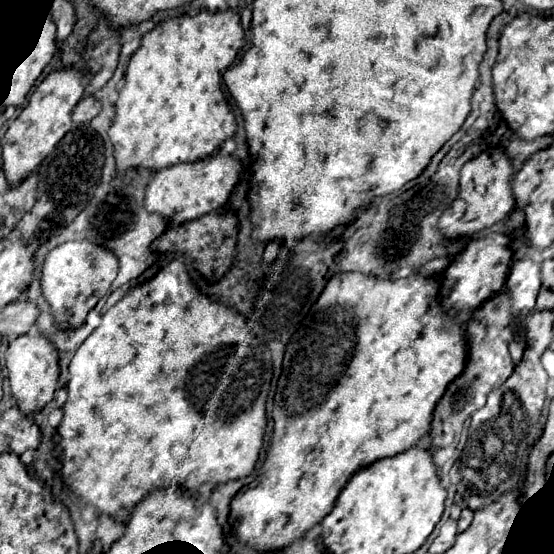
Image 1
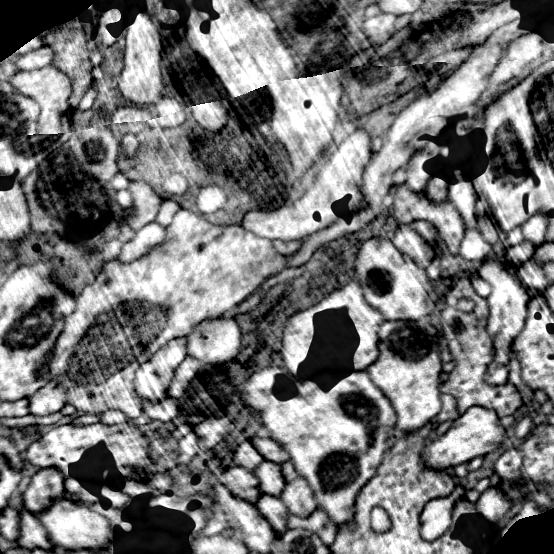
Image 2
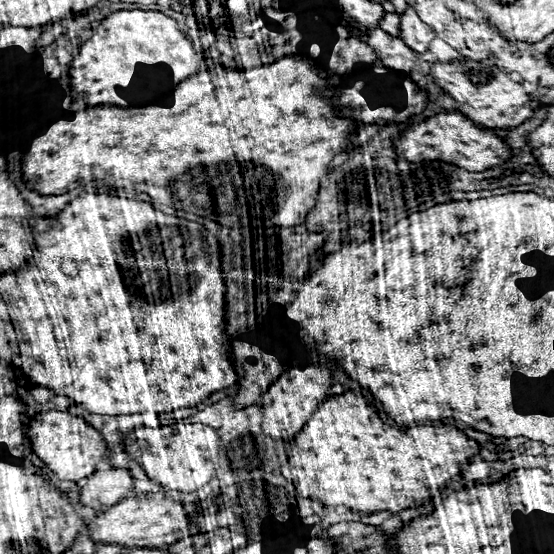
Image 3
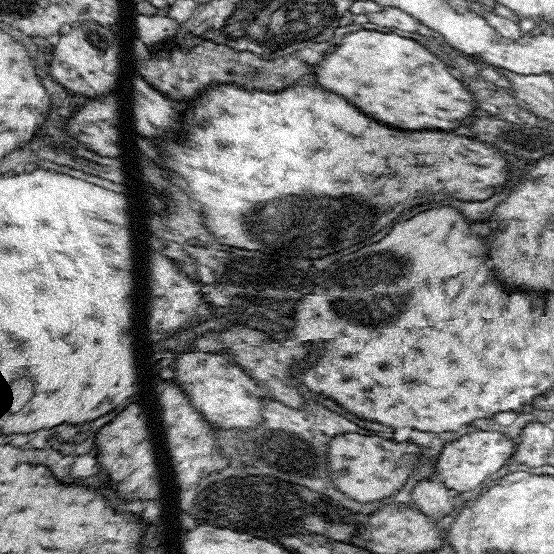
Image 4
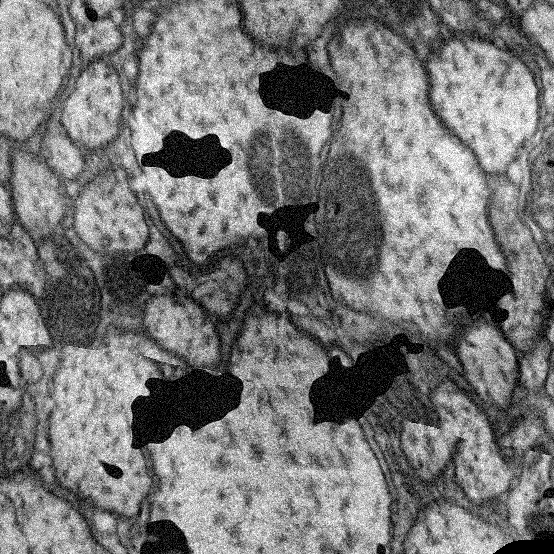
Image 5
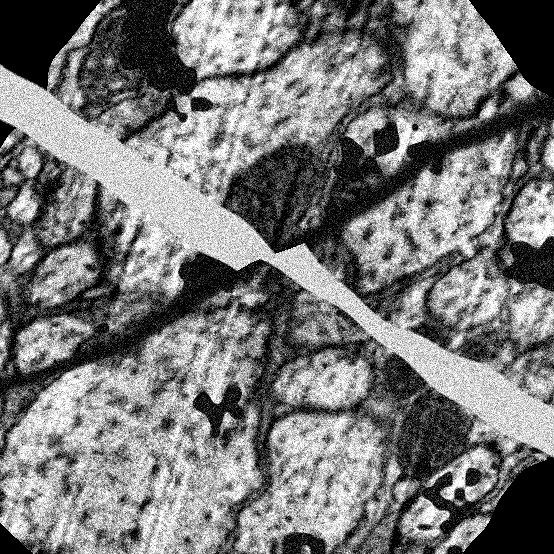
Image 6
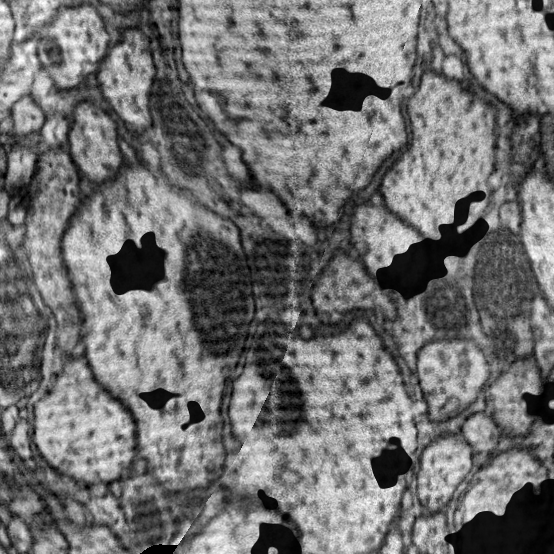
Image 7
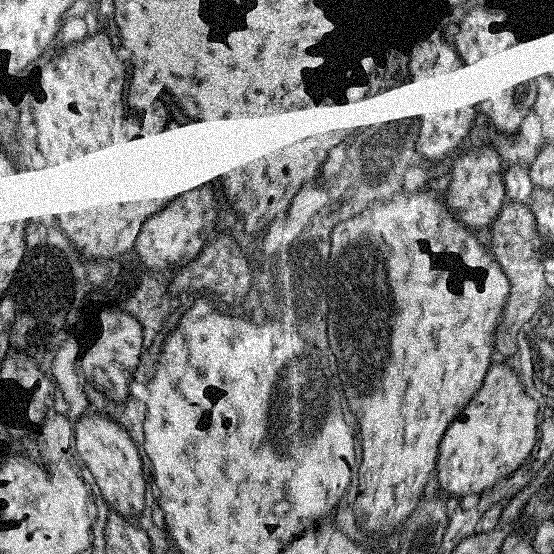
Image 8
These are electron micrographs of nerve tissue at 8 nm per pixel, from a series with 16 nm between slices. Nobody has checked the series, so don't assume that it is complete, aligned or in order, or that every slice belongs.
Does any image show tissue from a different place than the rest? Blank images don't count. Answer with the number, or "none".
2

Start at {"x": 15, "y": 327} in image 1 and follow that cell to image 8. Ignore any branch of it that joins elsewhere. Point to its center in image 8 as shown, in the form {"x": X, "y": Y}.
{"x": 58, "y": 436}

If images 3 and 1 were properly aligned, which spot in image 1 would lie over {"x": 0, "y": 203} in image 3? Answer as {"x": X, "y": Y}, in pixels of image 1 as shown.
{"x": 202, "y": 535}

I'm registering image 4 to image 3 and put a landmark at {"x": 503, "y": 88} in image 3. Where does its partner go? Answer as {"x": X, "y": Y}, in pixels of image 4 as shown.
{"x": 78, "y": 46}

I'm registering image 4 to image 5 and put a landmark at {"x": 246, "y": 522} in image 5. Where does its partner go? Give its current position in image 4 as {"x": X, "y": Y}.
{"x": 68, "y": 322}

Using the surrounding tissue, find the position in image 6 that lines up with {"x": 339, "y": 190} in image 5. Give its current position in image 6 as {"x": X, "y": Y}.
{"x": 296, "y": 176}

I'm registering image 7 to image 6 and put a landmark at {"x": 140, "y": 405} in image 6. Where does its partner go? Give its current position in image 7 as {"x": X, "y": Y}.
{"x": 276, "y": 84}

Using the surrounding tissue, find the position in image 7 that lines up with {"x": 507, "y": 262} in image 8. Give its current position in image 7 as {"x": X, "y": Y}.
{"x": 62, "y": 213}

